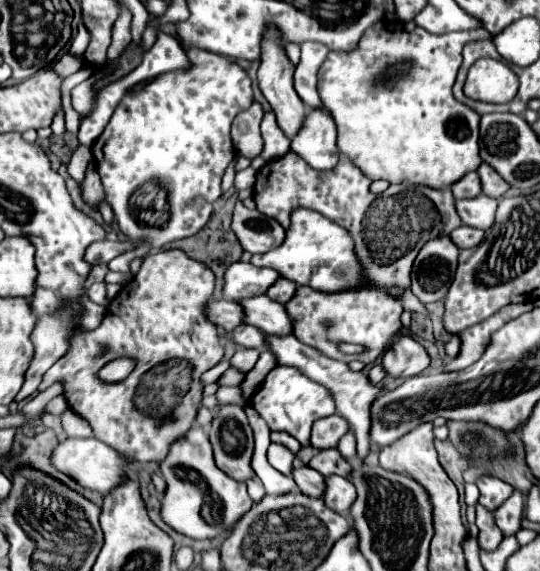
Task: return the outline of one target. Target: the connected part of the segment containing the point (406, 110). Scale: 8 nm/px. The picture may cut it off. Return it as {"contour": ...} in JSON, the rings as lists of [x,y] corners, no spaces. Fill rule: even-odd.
{"contour":[[[378,21],[378,25],[370,27],[366,31],[366,37],[362,37],[358,49],[354,49],[354,53],[336,53],[336,51],[330,51],[326,61],[322,63],[320,71],[318,71],[318,95],[322,99],[322,105],[330,111],[330,115],[334,117],[336,121],[336,127],[338,127],[338,149],[342,155],[350,157],[350,161],[354,161],[354,165],[360,165],[360,169],[374,181],[374,179],[386,179],[390,183],[414,183],[414,185],[428,185],[428,187],[434,187],[434,189],[446,189],[450,187],[452,183],[456,183],[460,177],[464,177],[466,173],[470,171],[476,171],[478,165],[482,163],[480,155],[478,155],[478,133],[480,133],[480,115],[454,99],[454,93],[452,93],[452,85],[456,81],[456,73],[462,65],[462,49],[466,43],[470,41],[482,41],[486,39],[486,29],[482,29],[484,35],[476,35],[474,31],[458,31],[458,33],[448,33],[448,35],[434,35],[434,33],[426,33],[426,29],[414,25],[414,21]],[[400,63],[410,63],[410,69],[406,75],[402,77],[396,77],[396,75],[390,75],[390,67],[396,67]]]}

